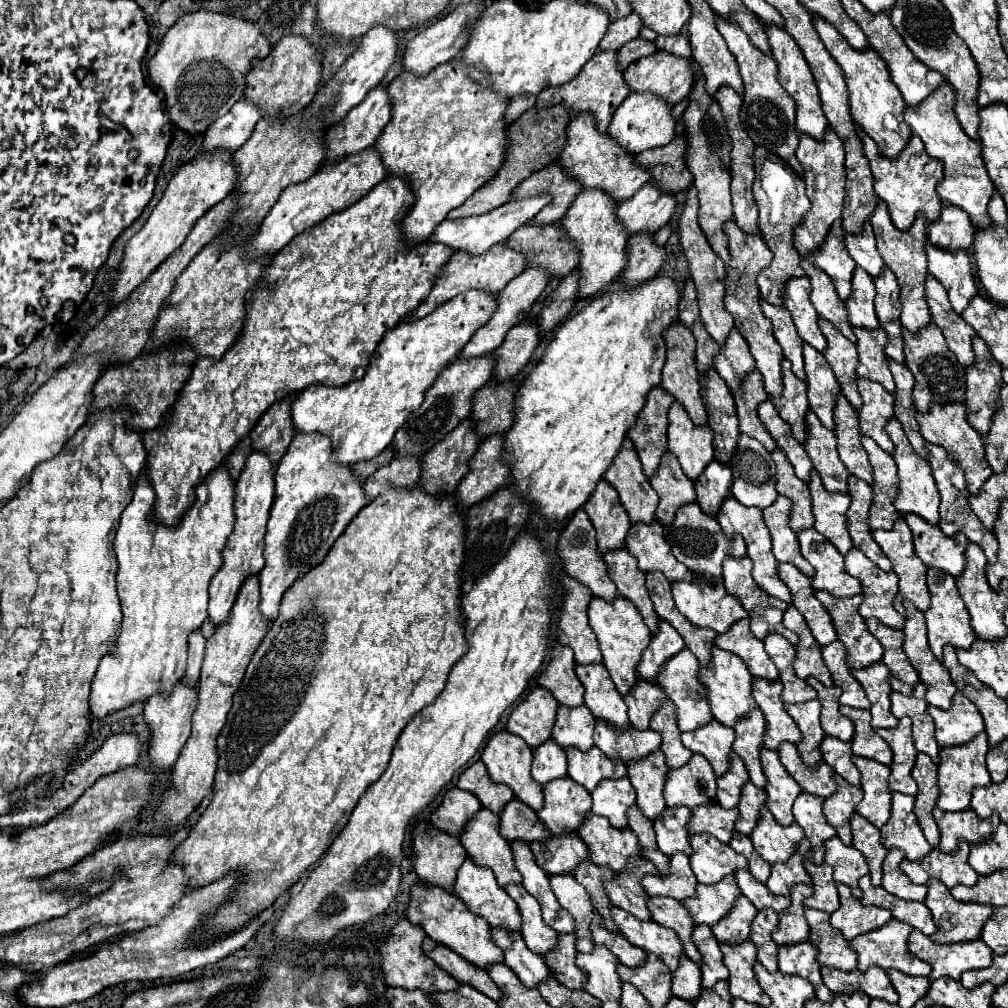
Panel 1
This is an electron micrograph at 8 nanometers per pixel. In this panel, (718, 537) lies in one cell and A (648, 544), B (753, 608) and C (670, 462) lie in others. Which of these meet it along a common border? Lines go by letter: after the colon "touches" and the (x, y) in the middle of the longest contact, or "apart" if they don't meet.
A: touches (674, 554)
B: touches (724, 560)
C: touches (676, 511)

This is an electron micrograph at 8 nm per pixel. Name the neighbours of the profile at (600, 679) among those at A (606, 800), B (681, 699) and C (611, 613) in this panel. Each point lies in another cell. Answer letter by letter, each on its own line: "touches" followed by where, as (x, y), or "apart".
A: apart
B: apart
C: touches (612, 680)

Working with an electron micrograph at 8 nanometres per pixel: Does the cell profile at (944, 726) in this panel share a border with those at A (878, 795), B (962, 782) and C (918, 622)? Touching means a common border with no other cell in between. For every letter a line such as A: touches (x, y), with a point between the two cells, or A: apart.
A: apart
B: touches (965, 743)
C: touches (941, 707)

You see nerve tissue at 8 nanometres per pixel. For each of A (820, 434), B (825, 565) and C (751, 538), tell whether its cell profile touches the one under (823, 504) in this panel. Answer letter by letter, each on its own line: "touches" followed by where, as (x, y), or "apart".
A: touches (824, 486)
B: touches (828, 540)
C: apart

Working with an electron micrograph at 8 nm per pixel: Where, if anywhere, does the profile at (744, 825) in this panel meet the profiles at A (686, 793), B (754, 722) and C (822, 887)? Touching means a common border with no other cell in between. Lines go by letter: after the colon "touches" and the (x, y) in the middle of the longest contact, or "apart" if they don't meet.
A: apart
B: touches (756, 785)
C: apart

